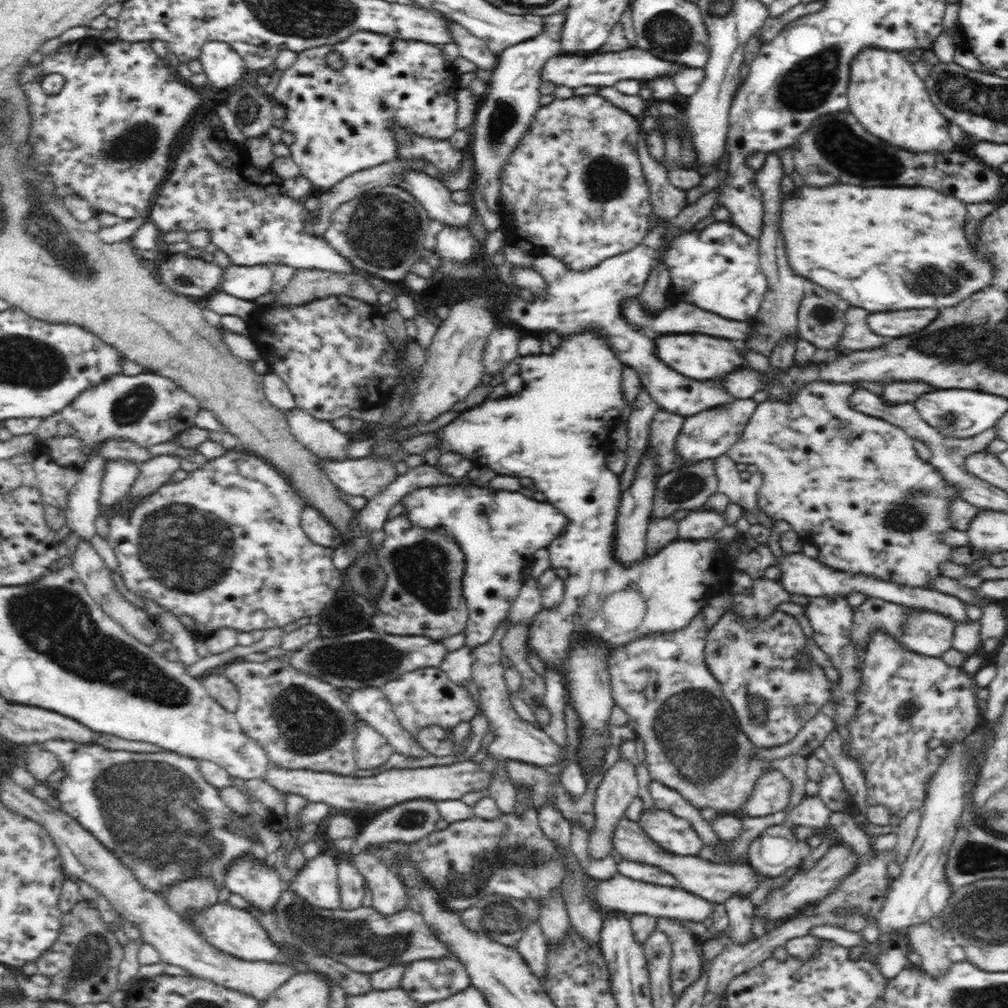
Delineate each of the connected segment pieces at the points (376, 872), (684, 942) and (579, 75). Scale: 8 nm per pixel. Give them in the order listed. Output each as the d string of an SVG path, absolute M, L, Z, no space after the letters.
M374 846L369 853L365 851L351 856L353 865L363 874L372 892L371 907L386 916L408 909L406 887L394 869L388 868L379 858L379 846Z
M659 917L657 929L669 936L672 945L670 978L675 1003L678 996L700 978L701 957L696 952L695 937L682 923Z
M628 48L618 52L591 53L591 54L560 54L549 58L542 69L542 81L555 84L556 87L566 86L577 89L582 86L593 87L614 87L619 80L654 80L662 78L664 74L676 74L683 69L685 64L668 62L661 58L656 58L650 52L640 48Z

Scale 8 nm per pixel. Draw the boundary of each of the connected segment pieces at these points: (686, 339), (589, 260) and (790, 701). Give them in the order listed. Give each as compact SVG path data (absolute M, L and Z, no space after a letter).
M676 334L676 336L660 336L656 338L656 356L670 366L672 370L684 374L686 378L694 380L710 380L710 378L722 378L724 374L736 370L742 366L744 358L740 352L722 338L710 338L702 334Z
M596 94L590 96L573 96L568 99L557 99L548 104L541 106L534 116L533 122L523 134L522 142L518 144L518 148L510 154L510 160L503 166L499 179L501 187L499 190L499 200L502 210L500 215L502 218L502 226L506 229L503 231L505 242L513 244L516 248L522 248L524 254L534 256L536 259L542 258L544 255L557 258L563 262L570 270L582 272L588 268L598 266L602 260L612 258L622 254L628 250L632 250L634 246L640 244L649 231L649 223L653 215L653 208L650 205L650 191L646 182L642 165L639 160L636 146L640 141L643 127L640 119L632 117L628 112L617 108L612 103L606 101Z
M726 610L709 630L706 666L720 682L741 729L760 749L790 742L832 700L832 683L824 669L814 662L808 668L799 666L797 656L805 649L806 640L797 619L783 611L768 619L742 621L733 610Z

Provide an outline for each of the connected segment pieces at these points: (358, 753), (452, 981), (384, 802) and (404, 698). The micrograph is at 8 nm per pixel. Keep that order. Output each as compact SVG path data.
M359 721L355 730L354 754L359 769L378 770L382 768L393 748L375 728L364 721Z
M430 958L430 960L416 960L406 967L399 988L405 990L418 1004L430 1004L444 1000L452 994L458 994L471 985L470 975L466 967L456 958Z
M488 756L478 765L474 761L460 760L451 765L389 769L371 777L353 777L332 774L330 772L316 772L315 770L288 770L280 768L269 761L266 766L264 781L274 786L281 793L298 794L309 802L325 802L330 807L344 810L382 810L396 804L414 800L414 798L440 800L458 800L468 792L488 789L492 782L492 772L496 768L497 759Z
M439 667L419 668L418 670L406 671L394 680L383 684L380 689L386 694L395 715L400 724L415 738L417 742L417 732L420 728L430 725L438 725L447 729L452 729L460 722L470 721L477 712L477 706L472 700L468 690L462 685L458 685L448 678L448 675Z

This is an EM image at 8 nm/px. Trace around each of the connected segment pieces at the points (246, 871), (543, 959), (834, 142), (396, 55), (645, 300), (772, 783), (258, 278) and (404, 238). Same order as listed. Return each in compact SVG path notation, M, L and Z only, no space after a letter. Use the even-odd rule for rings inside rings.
M252 854L240 856L230 862L224 874L224 886L231 893L240 894L257 910L272 913L276 902L287 888L274 867Z
M530 922L518 941L516 950L528 963L530 971L538 978L547 974L547 950L548 944L539 923Z
M848 110L818 118L812 127L800 135L796 144L792 146L792 155L794 166L802 176L802 182L806 182L808 186L828 186L834 182L856 184L856 186L866 186L866 188L924 186L924 188L934 188L944 194L954 194L954 197L965 204L992 202L1002 196L1003 184L998 174L992 171L992 167L986 168L985 163L980 160L972 160L970 156L966 156L967 152L954 150L950 153L910 153L910 151L892 147L888 142L870 134Z
M356 30L344 42L324 44L297 53L296 62L280 76L272 101L286 107L286 116L278 124L294 137L294 142L288 146L290 157L313 186L325 190L352 173L396 160L400 147L393 132L398 127L422 138L449 139L457 130L459 79L460 74L453 63L444 59L437 45ZM332 50L343 58L340 70L330 68L326 61Z
M656 262L656 266L650 270L650 276L646 280L644 290L637 296L638 302L647 312L660 312L668 305L666 291L670 282L669 270L663 262Z
M782 771L764 773L754 784L740 814L746 817L768 816L784 810L790 802L792 783Z
M230 264L230 266L223 268L219 290L248 302L266 294L272 286L273 276L268 265L236 266Z
M396 184L371 188L344 202L330 218L325 241L346 257L356 270L388 282L402 282L406 273L427 253L424 247L431 219L409 192Z

